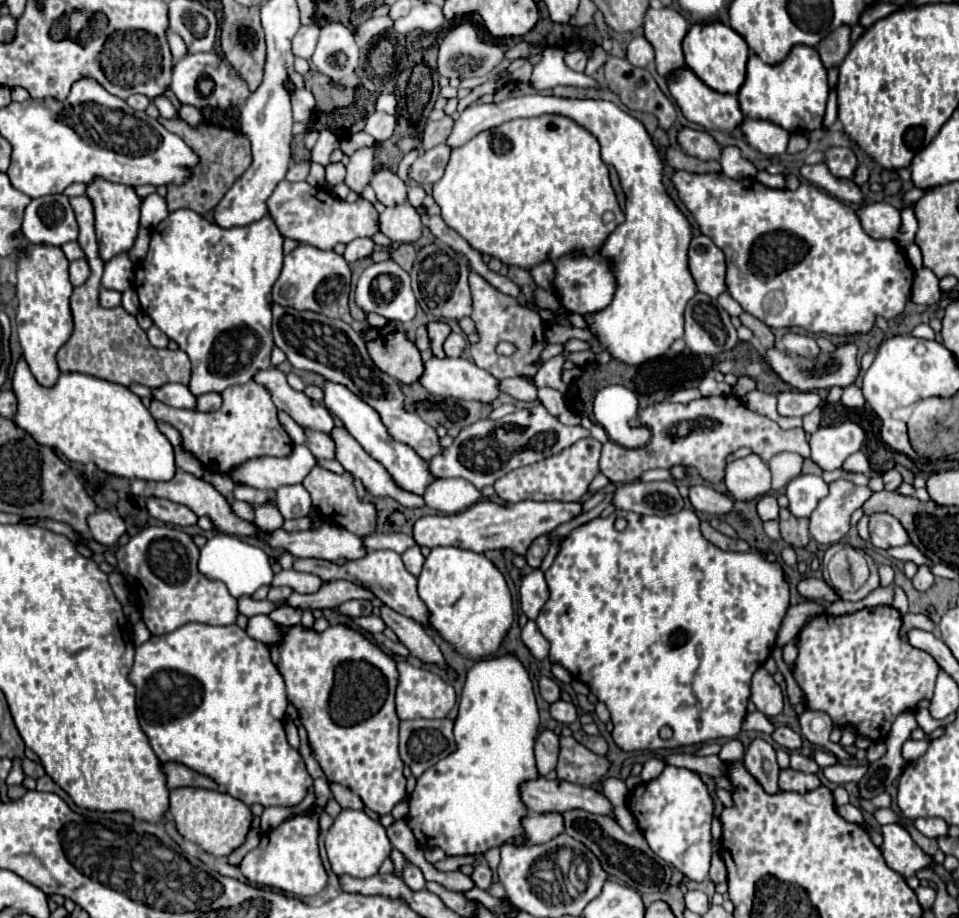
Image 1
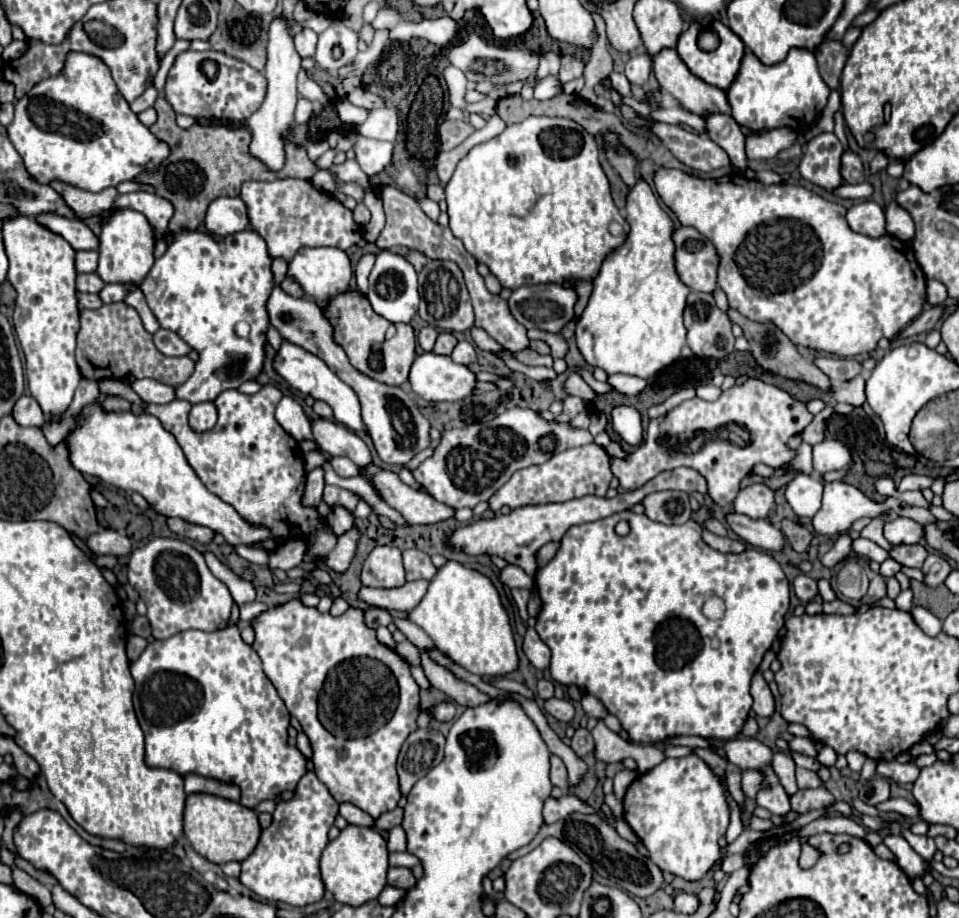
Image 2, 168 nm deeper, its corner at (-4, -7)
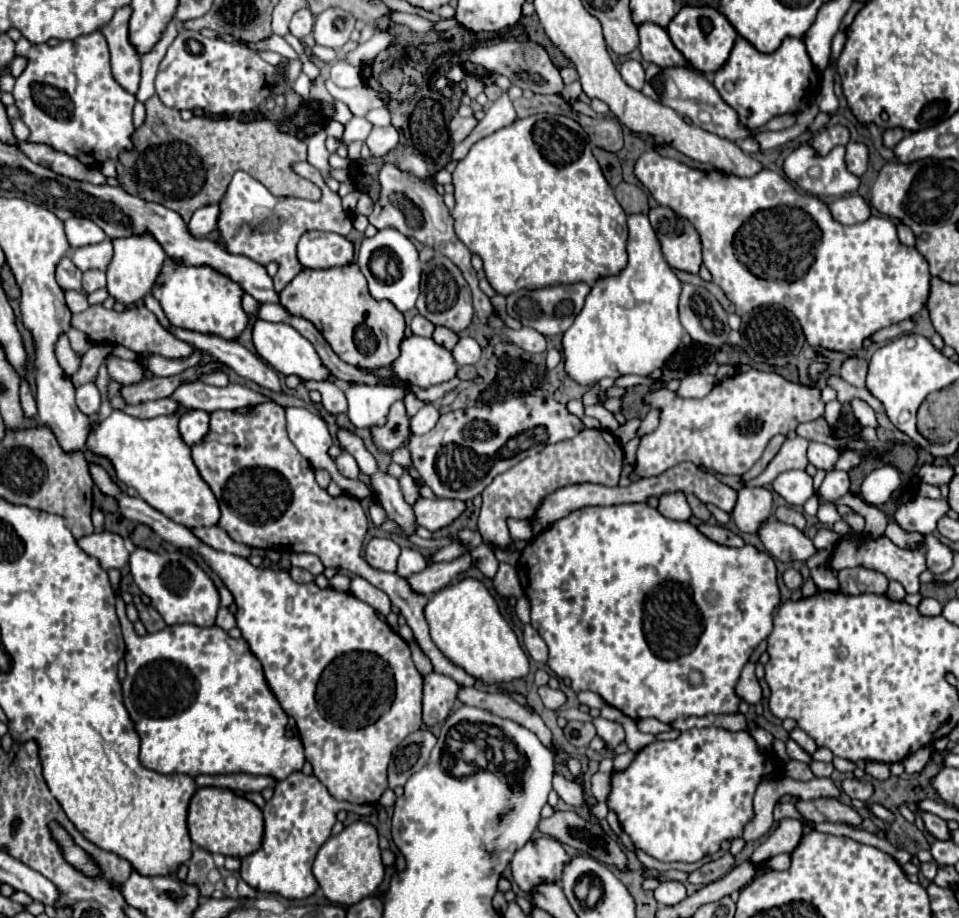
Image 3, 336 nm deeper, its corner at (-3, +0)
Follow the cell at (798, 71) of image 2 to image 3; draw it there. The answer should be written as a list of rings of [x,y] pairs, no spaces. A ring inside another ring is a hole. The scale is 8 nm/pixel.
[[[737,36],[735,46],[727,58],[727,62],[715,72],[715,80],[713,86],[717,88],[717,92],[721,94],[721,98],[737,112],[739,116],[739,124],[745,128],[761,128],[765,126],[771,118],[781,116],[781,114],[797,114],[803,106],[805,100],[813,98],[813,94],[817,92],[819,86],[819,74],[813,68],[805,44],[801,38],[785,38],[783,44],[771,52],[771,54],[763,54],[759,50],[755,50],[755,46],[751,42],[747,42],[745,38]]]

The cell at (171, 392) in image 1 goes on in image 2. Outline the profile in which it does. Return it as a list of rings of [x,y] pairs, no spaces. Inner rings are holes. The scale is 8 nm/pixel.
[[[142,379],[142,381],[134,381],[132,389],[138,393],[138,397],[146,403],[170,403],[176,399],[176,389],[170,385],[164,385],[160,381],[150,381],[150,379]]]

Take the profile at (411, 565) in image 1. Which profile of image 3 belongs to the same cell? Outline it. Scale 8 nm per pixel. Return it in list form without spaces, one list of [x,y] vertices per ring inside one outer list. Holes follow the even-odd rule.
[[[403,548],[401,550],[401,556],[399,556],[399,562],[397,562],[397,574],[407,578],[409,574],[415,574],[415,572],[421,572],[427,568],[427,560],[413,548]]]

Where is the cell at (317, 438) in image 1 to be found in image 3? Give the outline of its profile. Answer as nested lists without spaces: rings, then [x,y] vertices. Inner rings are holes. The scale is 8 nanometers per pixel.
[[[343,452],[335,462],[337,462],[339,474],[345,476],[345,478],[357,478],[359,472],[361,472],[359,466],[357,466],[357,462],[355,462],[355,458],[351,454],[347,454],[347,452]]]

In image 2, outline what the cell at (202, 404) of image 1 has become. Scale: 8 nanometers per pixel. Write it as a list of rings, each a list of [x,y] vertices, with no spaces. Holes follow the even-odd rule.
[[[214,403],[194,405],[190,411],[190,427],[198,433],[212,429],[216,425],[216,421],[218,421],[218,409]]]

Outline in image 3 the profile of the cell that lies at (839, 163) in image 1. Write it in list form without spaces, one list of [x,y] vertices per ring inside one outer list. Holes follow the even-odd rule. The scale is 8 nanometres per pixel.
[[[849,142],[845,162],[847,162],[847,170],[851,174],[863,176],[867,170],[867,164],[869,164],[869,148],[861,142]]]

